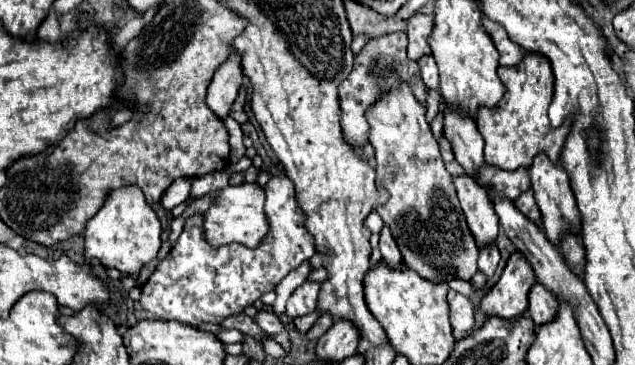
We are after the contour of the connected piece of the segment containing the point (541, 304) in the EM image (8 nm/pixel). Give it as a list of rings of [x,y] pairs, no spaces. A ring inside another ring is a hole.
[[[536,284],[530,292],[530,306],[528,314],[536,322],[536,326],[542,326],[542,322],[550,322],[554,314],[558,314],[558,298],[548,292],[542,284]]]

